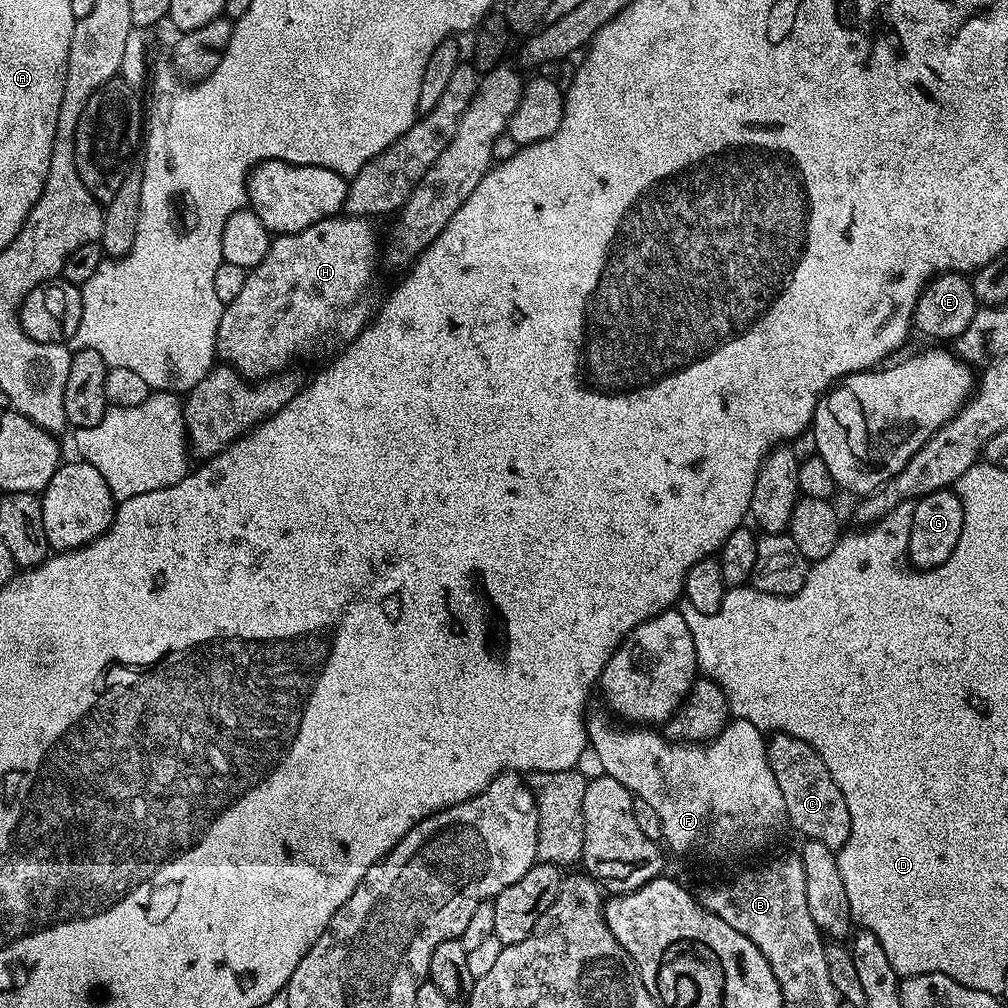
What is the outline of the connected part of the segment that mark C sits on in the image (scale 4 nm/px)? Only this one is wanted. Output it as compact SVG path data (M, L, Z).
M773 731L767 737L768 761L774 778L778 781L778 790L782 790L782 802L786 802L788 824L801 832L804 840L822 842L822 846L840 849L850 836L850 812L838 782L830 778L826 762L802 738L794 738L785 732Z

